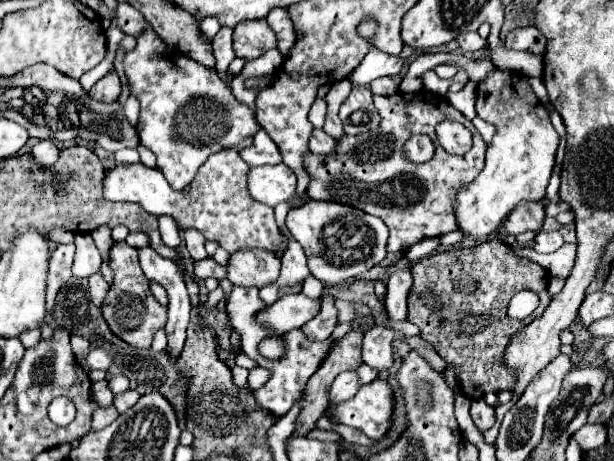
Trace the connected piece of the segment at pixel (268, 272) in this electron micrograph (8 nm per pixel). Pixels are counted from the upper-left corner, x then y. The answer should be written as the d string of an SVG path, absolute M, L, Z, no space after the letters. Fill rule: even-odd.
M241 248L229 256L227 278L237 286L263 288L277 280L281 258L261 248Z

